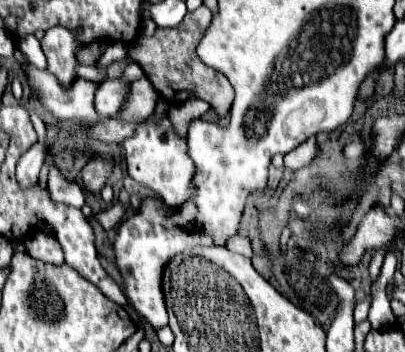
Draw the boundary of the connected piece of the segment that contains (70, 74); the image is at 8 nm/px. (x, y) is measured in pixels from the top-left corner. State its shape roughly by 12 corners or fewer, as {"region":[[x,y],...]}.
{"region":[[62,26],[48,30],[42,50],[48,70],[68,86],[74,80],[76,42]]}

